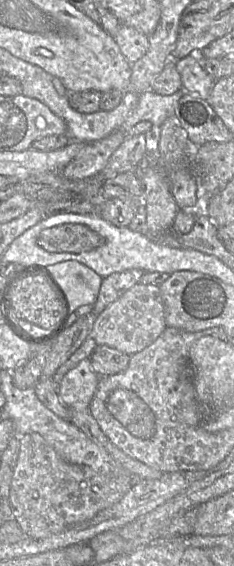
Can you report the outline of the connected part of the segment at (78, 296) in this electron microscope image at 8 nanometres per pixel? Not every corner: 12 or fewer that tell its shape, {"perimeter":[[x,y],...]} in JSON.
{"perimeter":[[75,260],[46,267],[70,313],[94,306],[103,280]]}

